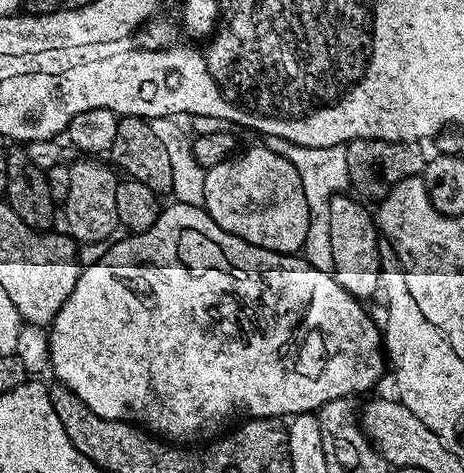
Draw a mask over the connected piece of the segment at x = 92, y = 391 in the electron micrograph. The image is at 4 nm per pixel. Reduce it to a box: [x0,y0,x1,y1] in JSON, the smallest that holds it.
[47,202,386,444]

